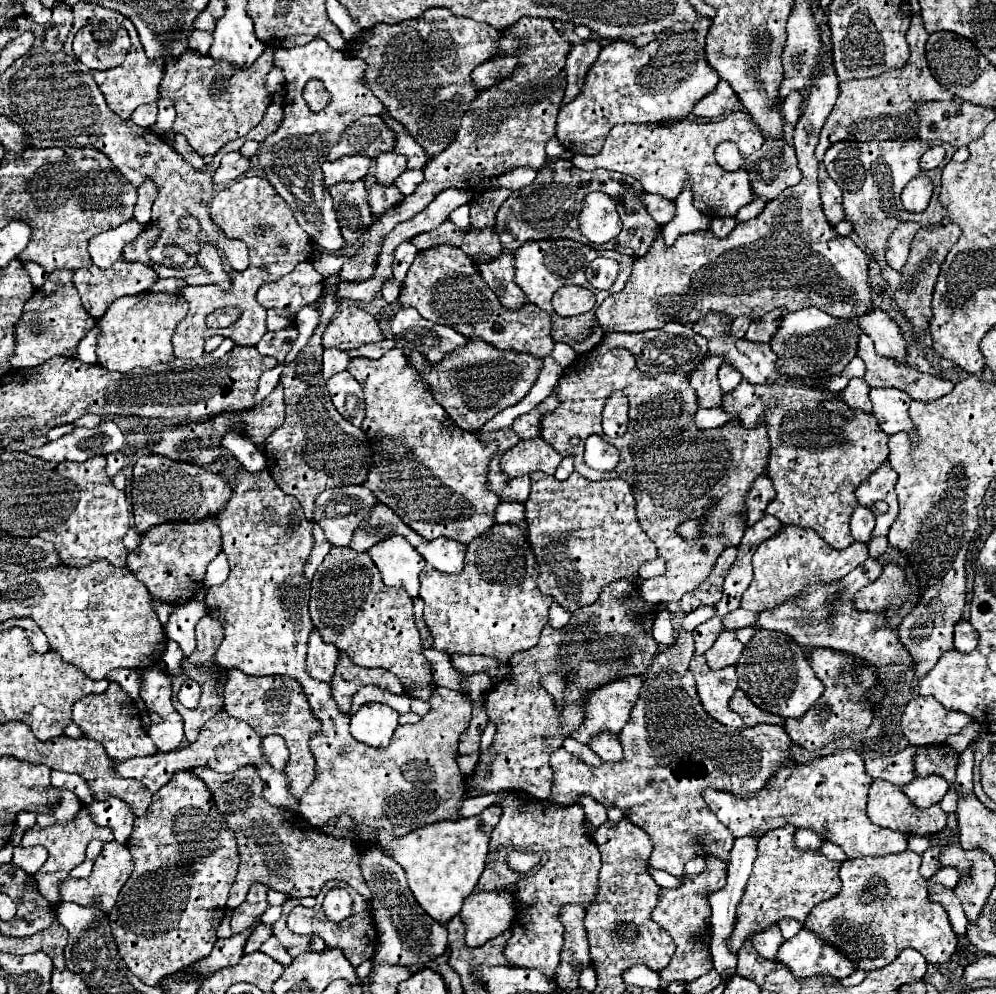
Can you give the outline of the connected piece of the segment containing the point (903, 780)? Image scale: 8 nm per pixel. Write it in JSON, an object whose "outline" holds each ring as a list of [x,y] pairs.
{"outline":[[[907,744],[905,750],[899,750],[895,754],[881,754],[871,746],[863,746],[861,756],[865,762],[865,772],[871,778],[883,778],[891,784],[907,784],[915,778],[915,754],[925,748],[927,746],[917,748]]]}

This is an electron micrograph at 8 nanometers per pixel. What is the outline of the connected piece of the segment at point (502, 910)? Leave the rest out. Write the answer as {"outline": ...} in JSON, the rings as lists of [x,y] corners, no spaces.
{"outline":[[[473,892],[465,898],[459,912],[465,924],[465,944],[483,946],[487,940],[503,934],[513,920],[513,902],[507,894]]]}

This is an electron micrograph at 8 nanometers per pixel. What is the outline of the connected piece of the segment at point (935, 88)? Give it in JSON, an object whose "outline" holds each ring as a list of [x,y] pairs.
{"outline":[[[913,18],[911,28],[907,32],[907,44],[911,48],[911,56],[903,70],[887,70],[875,78],[867,80],[847,80],[839,82],[839,96],[837,102],[827,116],[827,122],[819,134],[819,144],[815,148],[815,158],[819,160],[819,188],[821,188],[821,202],[823,212],[831,226],[837,226],[845,220],[843,214],[843,198],[837,184],[831,180],[827,170],[823,168],[823,154],[825,150],[839,140],[909,140],[917,136],[917,120],[913,118],[913,104],[927,102],[927,100],[951,100],[953,94],[947,92],[939,82],[933,78],[927,60],[925,60],[925,42],[927,32],[923,28],[921,18]]]}

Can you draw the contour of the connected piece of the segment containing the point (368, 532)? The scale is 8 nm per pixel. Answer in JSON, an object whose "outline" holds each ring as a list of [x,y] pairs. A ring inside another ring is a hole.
{"outline":[[[377,504],[373,508],[369,520],[361,522],[361,526],[355,530],[349,548],[357,550],[357,552],[367,552],[377,542],[387,540],[389,536],[395,536],[395,534],[405,536],[411,546],[427,542],[421,534],[415,534],[391,508],[387,508],[383,504]]]}

